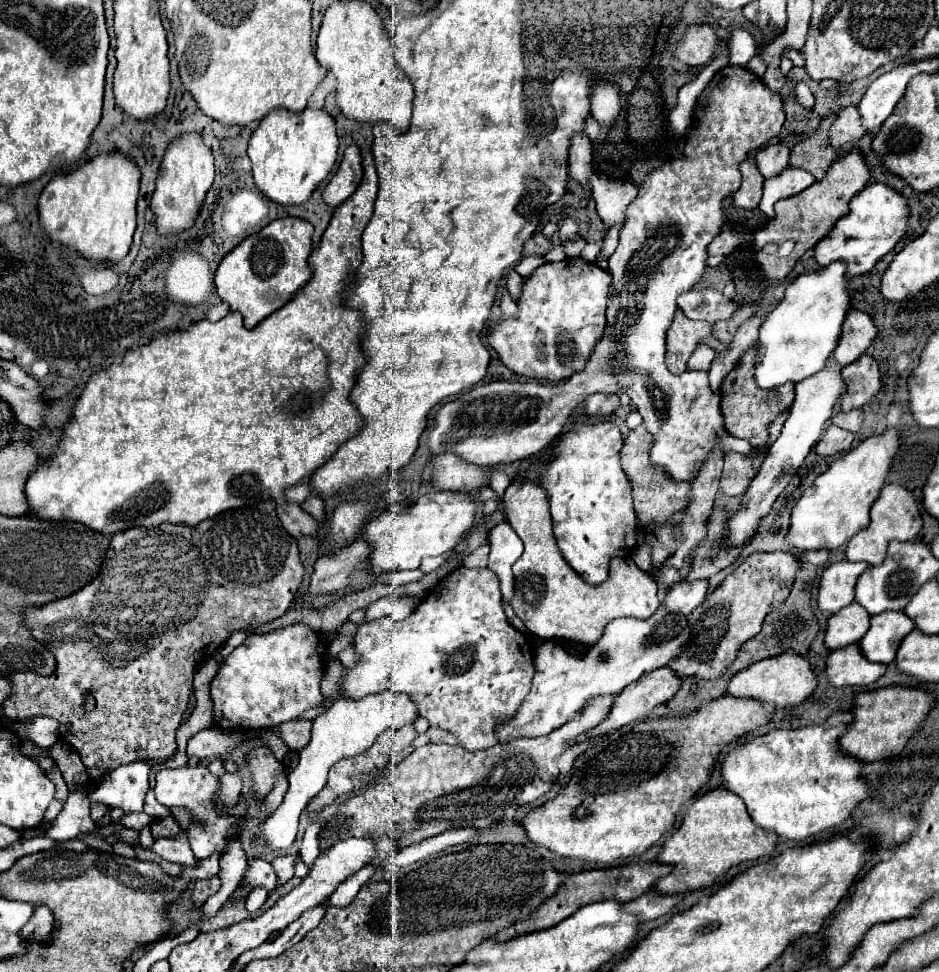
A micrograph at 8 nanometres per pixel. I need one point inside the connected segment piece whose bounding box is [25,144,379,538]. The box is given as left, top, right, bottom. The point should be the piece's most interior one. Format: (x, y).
(187, 426)

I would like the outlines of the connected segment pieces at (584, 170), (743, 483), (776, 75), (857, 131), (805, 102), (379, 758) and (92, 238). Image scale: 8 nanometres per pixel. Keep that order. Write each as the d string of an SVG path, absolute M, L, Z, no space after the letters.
M577 132L577 136L571 136L569 174L579 184L587 184L591 176L591 154L593 154L593 144L585 132Z
M759 448L749 456L729 452L725 456L725 466L721 474L721 492L725 496L741 496L749 486L751 478L755 476L753 460L763 460L763 454L765 452Z
M767 68L763 78L764 84L775 92L780 92L787 82L787 76L781 74L779 68Z
M855 106L843 108L835 122L829 128L829 144L833 148L841 148L847 142L855 142L865 134L865 128L861 126L861 118Z
M797 82L794 88L795 99L802 107L812 110L815 104L814 96L804 82Z
M405 726L405 728L399 728L399 730L385 730L385 732L381 732L381 736L377 736L377 740L373 742L373 746L371 746L369 750L365 750L365 752L353 756L353 758L339 760L339 762L329 770L329 780L327 780L325 788L307 804L307 812L311 812L311 814L313 814L313 812L321 812L321 810L327 808L329 804L333 804L335 798L339 798L339 796L343 796L343 794L351 794L351 792L355 792L355 790L361 790L361 788L367 786L367 784L375 782L375 778L377 778L375 772L387 768L389 758L391 758L393 754L401 752L403 748L407 748L407 746L413 742L415 736L417 736L417 734L415 734L413 726Z
M117 152L99 154L83 168L67 176L55 176L39 196L37 210L39 210L41 230L49 240L59 242L65 248L71 248L85 260L103 262L103 264L121 262L131 248L131 238L135 232L135 202L139 194L139 178L141 178L139 168L127 156L121 156Z

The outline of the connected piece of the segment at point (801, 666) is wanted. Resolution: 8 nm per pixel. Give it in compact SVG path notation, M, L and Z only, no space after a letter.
M781 654L781 656L759 660L755 664L747 666L745 670L739 670L727 682L727 692L731 696L739 696L739 698L761 700L761 702L773 704L775 708L789 708L789 706L799 706L805 698L809 698L811 692L815 690L815 686L817 686L817 680L813 676L811 664L803 656Z

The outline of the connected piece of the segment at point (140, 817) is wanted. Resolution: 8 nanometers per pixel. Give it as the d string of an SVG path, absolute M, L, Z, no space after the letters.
M137 812L137 814L129 814L121 818L121 824L125 824L127 828L135 828L135 830L143 830L147 826L151 826L155 820L151 816L147 816L145 812Z

